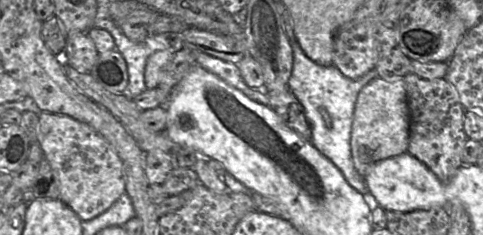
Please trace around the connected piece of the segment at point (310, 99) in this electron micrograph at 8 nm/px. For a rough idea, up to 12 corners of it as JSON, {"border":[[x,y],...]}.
{"border":[[291,42],[287,87],[304,109],[311,143],[351,187],[370,194],[350,139],[358,79],[322,66]]}

